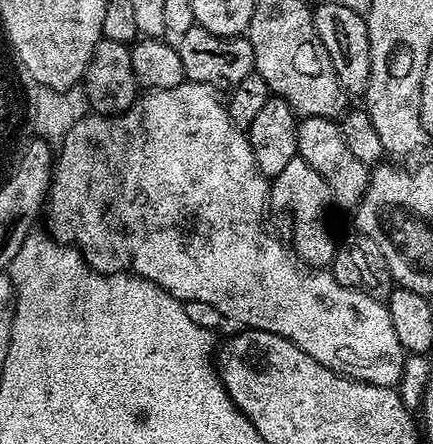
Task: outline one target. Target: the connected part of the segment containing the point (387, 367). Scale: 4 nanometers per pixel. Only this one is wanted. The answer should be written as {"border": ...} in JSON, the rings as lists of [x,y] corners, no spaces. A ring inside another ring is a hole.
{"border":[[[185,82],[170,90],[158,90],[141,95],[130,111],[122,113],[121,116],[85,115],[84,119],[65,134],[54,160],[52,187],[46,201],[48,235],[60,244],[74,245],[85,262],[96,272],[120,274],[127,270],[129,273],[141,276],[143,280],[162,286],[181,302],[201,300],[209,306],[214,306],[224,315],[225,321],[233,320],[236,324],[244,324],[240,326],[248,330],[278,334],[294,342],[294,346],[298,346],[306,354],[310,354],[314,362],[322,362],[322,366],[333,368],[341,376],[351,376],[353,380],[361,380],[364,384],[383,388],[399,385],[406,353],[398,342],[398,334],[394,334],[394,322],[390,322],[387,303],[370,298],[358,290],[350,290],[342,286],[332,277],[331,271],[305,270],[295,251],[287,243],[284,245],[278,237],[268,233],[268,228],[264,225],[264,215],[267,214],[268,208],[270,209],[269,177],[264,176],[262,170],[258,168],[248,137],[230,118],[225,101],[219,100],[216,96],[219,95],[215,88],[205,84]]]}

